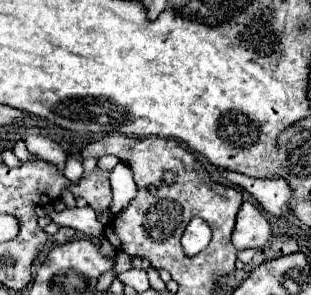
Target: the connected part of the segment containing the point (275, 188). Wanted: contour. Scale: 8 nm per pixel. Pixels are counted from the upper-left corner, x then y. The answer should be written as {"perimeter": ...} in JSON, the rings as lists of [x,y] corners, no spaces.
{"perimeter":[[[221,170],[221,174],[231,184],[247,190],[261,204],[265,212],[279,216],[289,210],[287,200],[291,198],[291,188],[287,188],[287,182],[279,178],[249,178],[245,174],[231,172],[231,170]]]}

